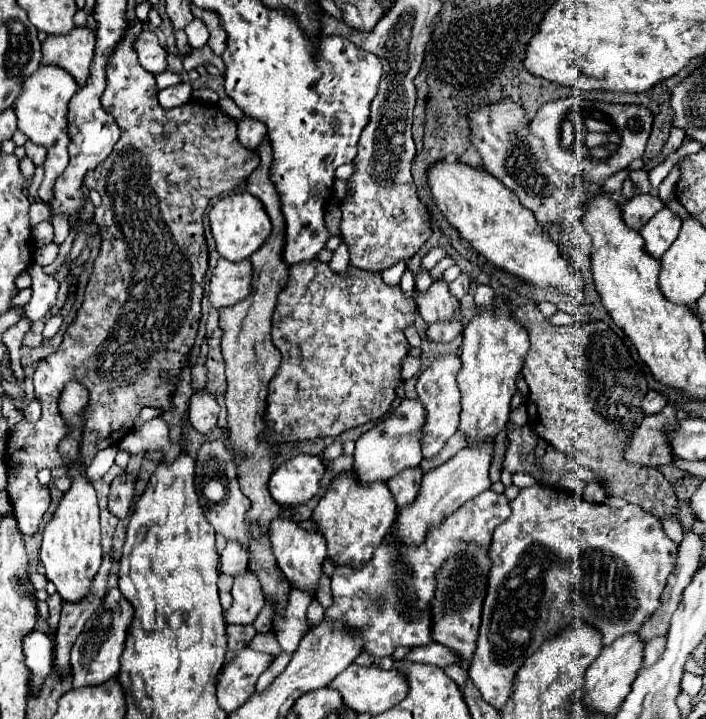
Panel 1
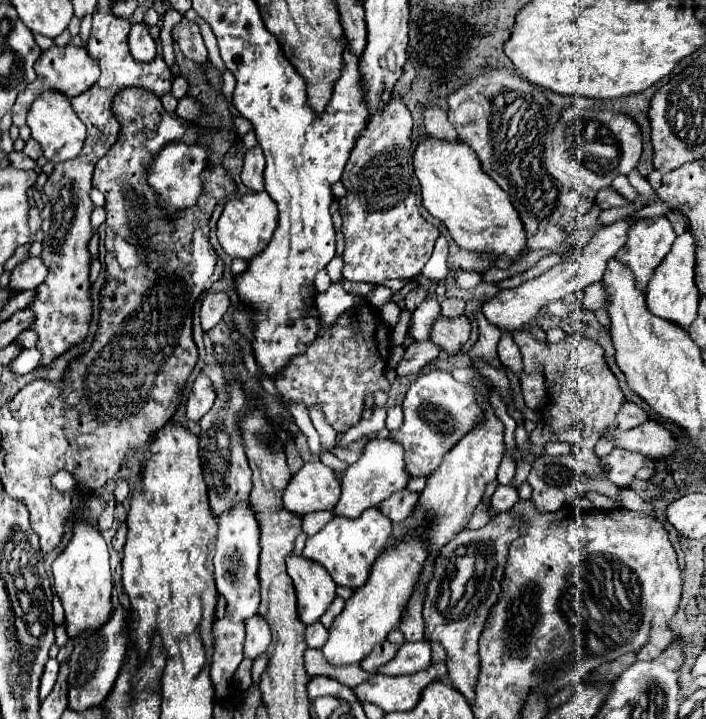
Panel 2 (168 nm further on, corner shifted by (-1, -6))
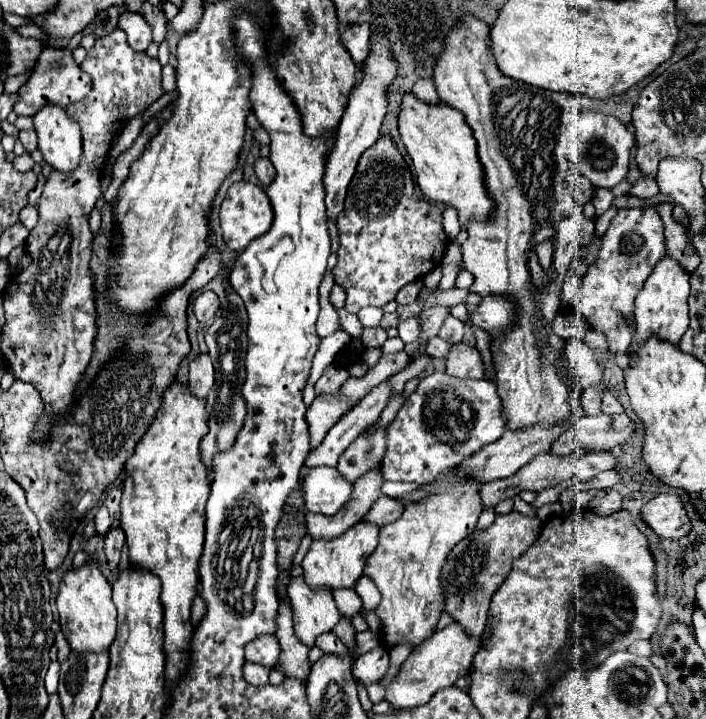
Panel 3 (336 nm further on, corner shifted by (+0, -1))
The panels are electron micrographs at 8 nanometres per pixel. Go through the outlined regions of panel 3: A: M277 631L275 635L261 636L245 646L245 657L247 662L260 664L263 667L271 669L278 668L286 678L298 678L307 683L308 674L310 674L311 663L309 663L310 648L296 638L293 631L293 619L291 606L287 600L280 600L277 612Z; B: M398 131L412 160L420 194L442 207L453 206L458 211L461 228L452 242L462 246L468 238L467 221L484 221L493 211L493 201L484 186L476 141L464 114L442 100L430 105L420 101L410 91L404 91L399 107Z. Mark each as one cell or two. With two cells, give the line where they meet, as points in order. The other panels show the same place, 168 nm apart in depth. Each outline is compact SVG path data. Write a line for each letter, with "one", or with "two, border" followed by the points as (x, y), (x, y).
A: two, border (275, 635), (280, 649), (276, 663), (277, 667)
B: one

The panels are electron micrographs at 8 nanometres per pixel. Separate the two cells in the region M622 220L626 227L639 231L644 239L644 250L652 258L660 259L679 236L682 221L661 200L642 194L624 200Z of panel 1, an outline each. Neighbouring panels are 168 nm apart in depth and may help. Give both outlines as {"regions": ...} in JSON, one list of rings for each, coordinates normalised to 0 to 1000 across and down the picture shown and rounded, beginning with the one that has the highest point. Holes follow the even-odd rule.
{"regions":[[[[918,268],[899,271],[894,277],[884,278],[880,284],[881,306],[887,316],[898,321],[907,321],[907,317],[941,288],[933,275],[924,274]]],[[[946,288],[936,289],[909,317],[907,328],[912,332],[912,348],[924,359],[935,360],[962,328],[966,307]]]]}

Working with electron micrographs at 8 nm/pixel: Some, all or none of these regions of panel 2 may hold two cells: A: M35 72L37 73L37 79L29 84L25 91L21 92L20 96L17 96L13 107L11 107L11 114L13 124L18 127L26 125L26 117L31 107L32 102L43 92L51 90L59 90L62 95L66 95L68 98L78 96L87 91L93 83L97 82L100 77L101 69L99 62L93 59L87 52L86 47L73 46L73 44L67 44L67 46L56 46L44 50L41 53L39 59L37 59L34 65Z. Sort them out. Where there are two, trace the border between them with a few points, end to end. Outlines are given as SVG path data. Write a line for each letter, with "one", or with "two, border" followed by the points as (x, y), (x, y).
A: one

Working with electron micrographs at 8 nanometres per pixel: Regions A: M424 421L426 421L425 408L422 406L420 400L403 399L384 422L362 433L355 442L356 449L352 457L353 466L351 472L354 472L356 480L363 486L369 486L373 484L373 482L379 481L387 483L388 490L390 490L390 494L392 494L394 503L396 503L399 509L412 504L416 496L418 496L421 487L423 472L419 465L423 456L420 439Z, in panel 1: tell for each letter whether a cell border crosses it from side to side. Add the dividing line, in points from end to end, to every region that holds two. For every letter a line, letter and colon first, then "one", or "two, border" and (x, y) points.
A: two, border (418, 467), (403, 469), (386, 482)

